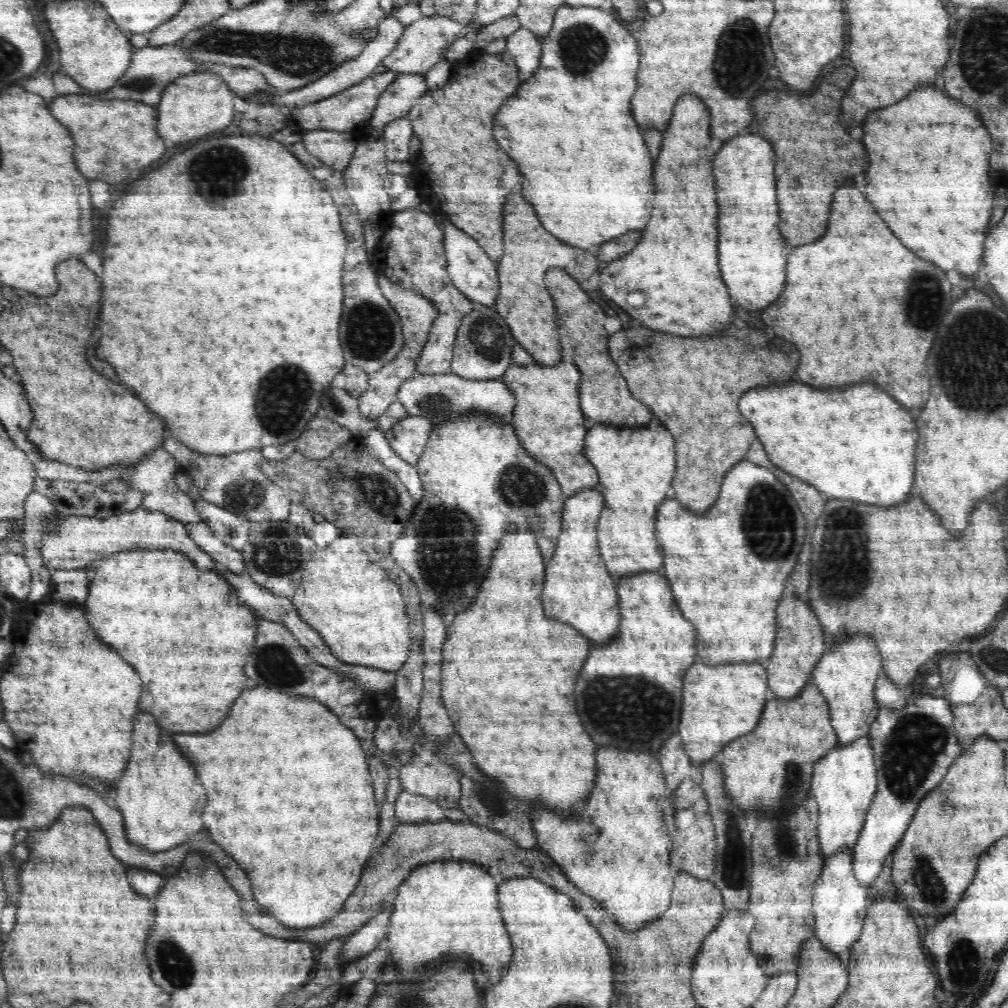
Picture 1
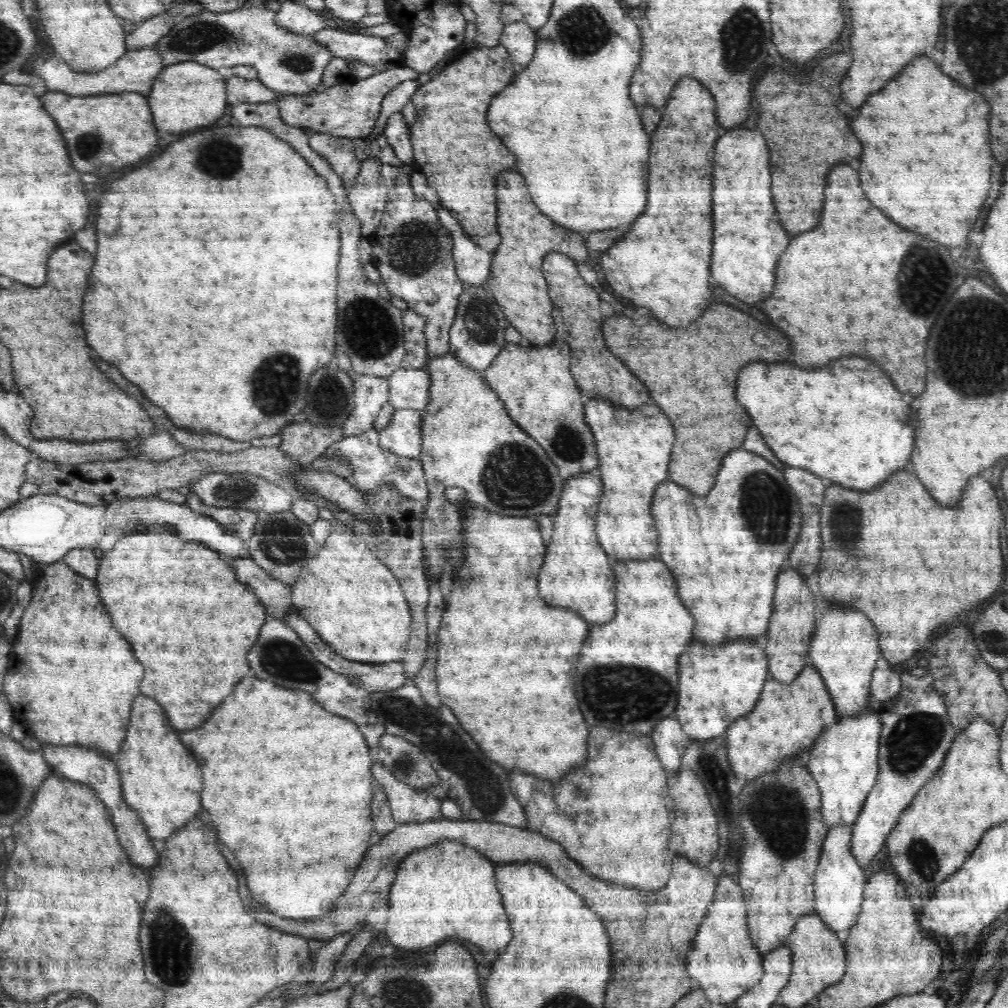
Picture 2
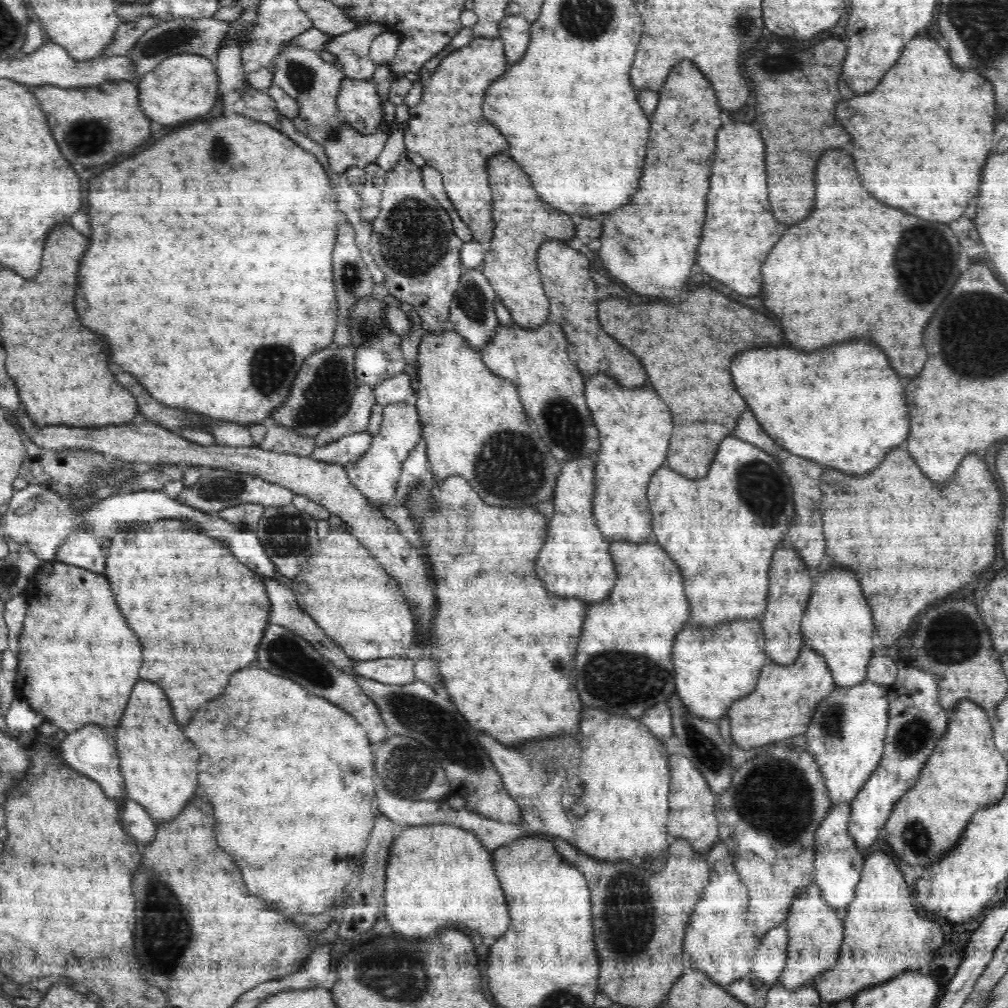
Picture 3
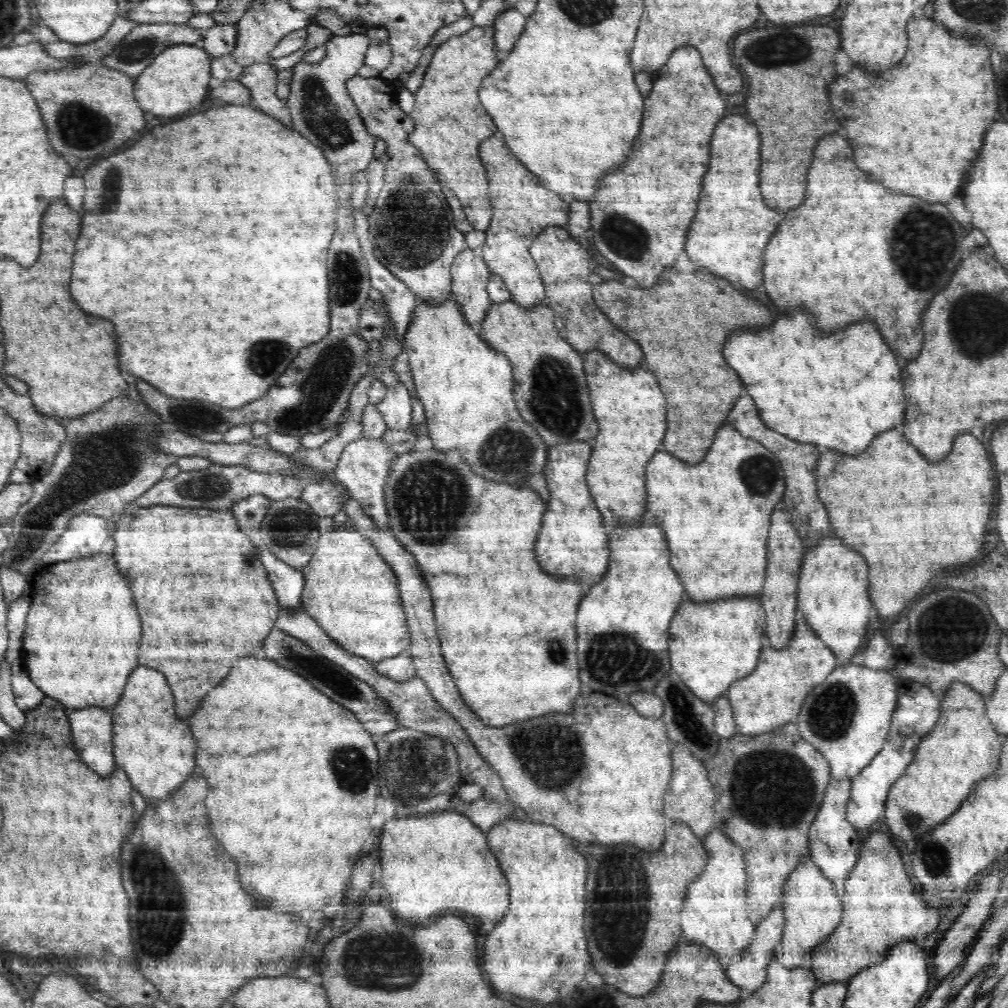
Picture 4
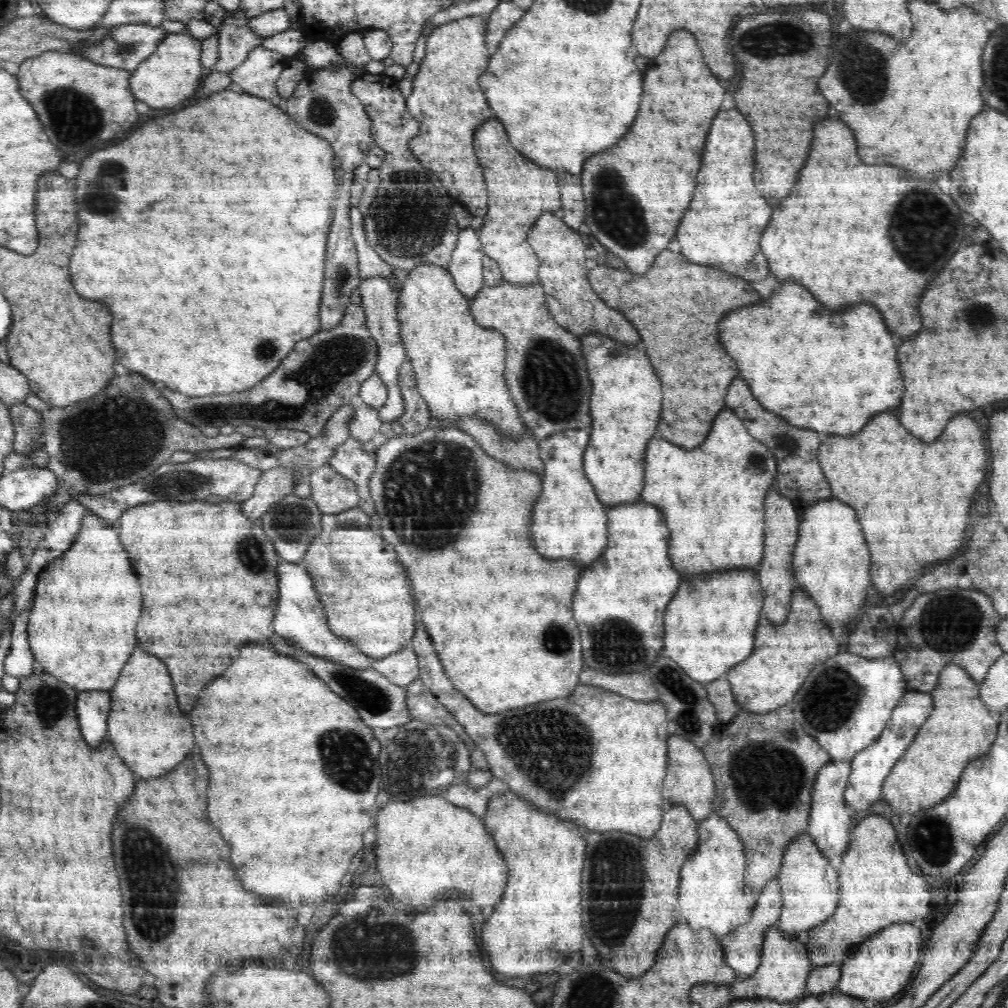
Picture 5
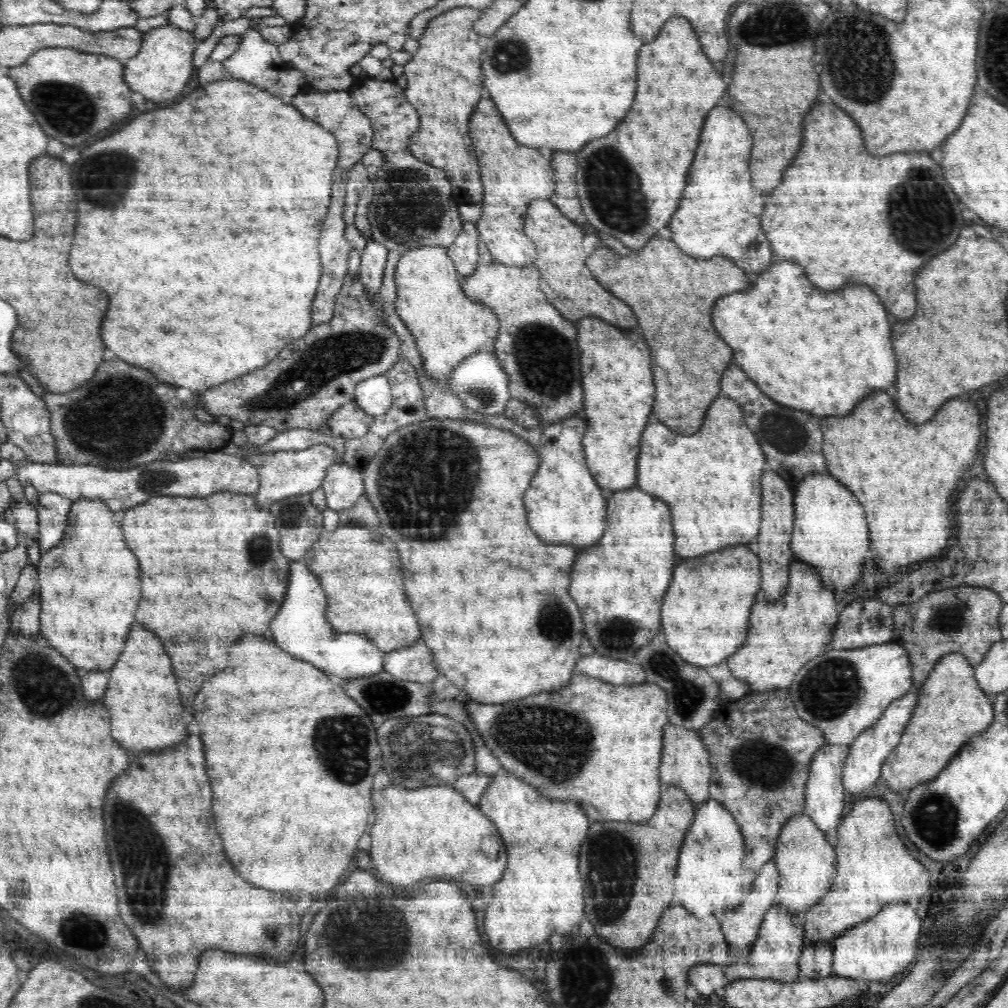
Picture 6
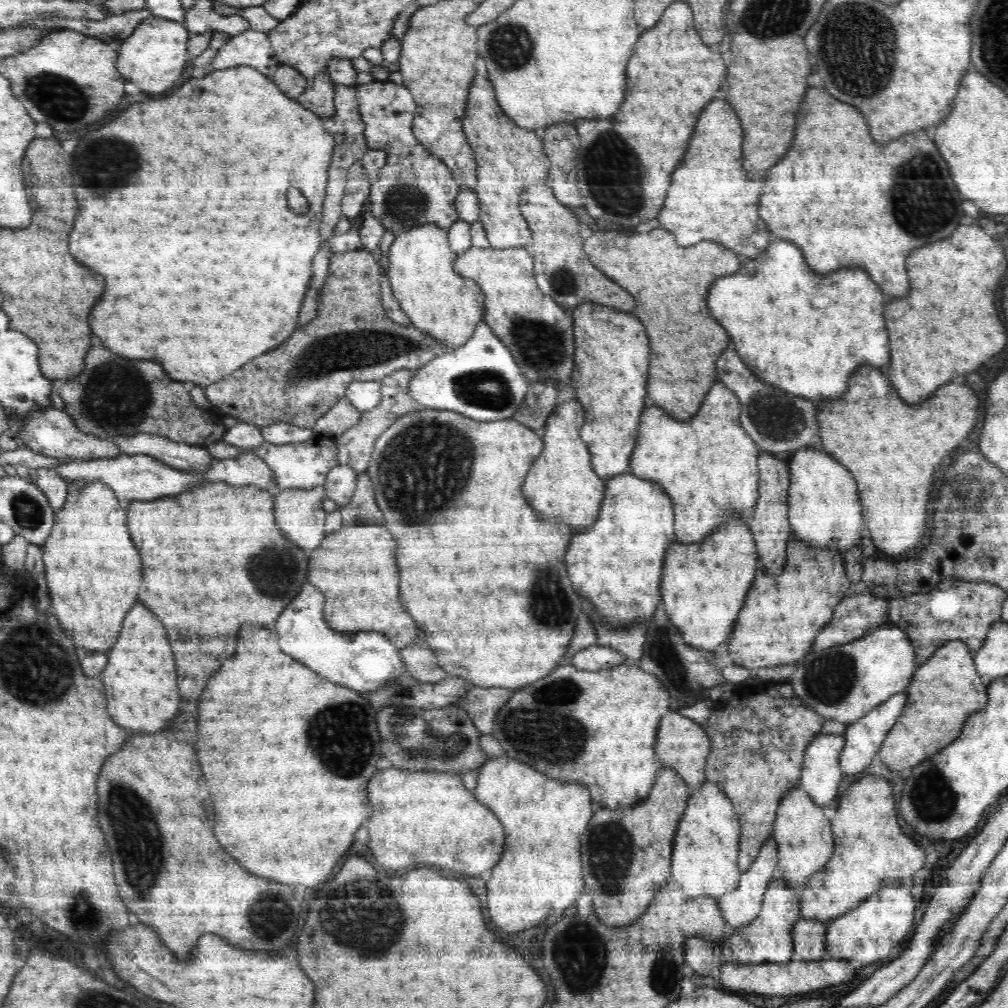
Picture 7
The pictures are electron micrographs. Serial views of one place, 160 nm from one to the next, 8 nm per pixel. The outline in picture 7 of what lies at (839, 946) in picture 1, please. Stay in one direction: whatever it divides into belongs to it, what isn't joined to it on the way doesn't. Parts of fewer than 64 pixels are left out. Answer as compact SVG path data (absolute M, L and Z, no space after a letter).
M818 734L807 744L801 770L802 789L822 808L837 800L844 774L839 762L844 736Z

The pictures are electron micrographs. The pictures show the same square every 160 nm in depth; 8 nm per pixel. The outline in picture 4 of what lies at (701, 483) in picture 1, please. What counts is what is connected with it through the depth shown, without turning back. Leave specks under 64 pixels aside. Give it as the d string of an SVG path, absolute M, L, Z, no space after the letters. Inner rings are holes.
M670 268L666 270L666 274L660 276L658 284L655 283L652 290L628 288L628 284L624 286L620 282L610 280L593 285L593 299L606 317L609 317L610 322L620 327L641 346L646 360L644 364L648 366L648 370L658 370L654 374L658 374L658 384L666 394L666 438L662 448L670 450L670 454L684 459L687 464L698 463L709 450L715 432L724 424L731 410L730 406L734 406L735 399L745 392L737 371L734 372L724 362L722 342L726 342L726 334L730 334L734 326L752 326L757 329L769 325L772 316L768 308L764 308L760 301L748 300L732 288L729 280L718 278L718 275L710 276L706 272L674 274ZM666 342L672 344L672 354L660 352L662 346L666 346Z

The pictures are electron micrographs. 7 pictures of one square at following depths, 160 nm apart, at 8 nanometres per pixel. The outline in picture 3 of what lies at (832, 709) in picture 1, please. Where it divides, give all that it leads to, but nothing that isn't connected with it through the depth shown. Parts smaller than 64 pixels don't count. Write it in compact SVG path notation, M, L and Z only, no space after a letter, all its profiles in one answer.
M834 563L832 569L811 586L811 596L801 621L804 643L825 656L837 686L851 686L867 678L866 669L873 658L874 632L872 610L862 596L856 571Z

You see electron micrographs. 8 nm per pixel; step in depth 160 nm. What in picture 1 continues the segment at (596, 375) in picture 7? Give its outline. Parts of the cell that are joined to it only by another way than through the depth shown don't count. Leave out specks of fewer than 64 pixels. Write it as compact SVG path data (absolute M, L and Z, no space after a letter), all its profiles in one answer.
M652 420L646 426L622 427L605 422L588 426L581 453L594 465L603 488L604 508L598 522L603 563L616 580L642 572L661 572L665 556L656 538L656 512L670 496L668 488L676 472L674 438Z

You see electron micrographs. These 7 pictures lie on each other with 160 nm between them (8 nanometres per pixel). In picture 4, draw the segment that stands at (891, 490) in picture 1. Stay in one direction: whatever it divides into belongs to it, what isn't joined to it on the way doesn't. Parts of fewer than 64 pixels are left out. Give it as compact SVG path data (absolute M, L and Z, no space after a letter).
M796 312L774 326L754 329L754 334L744 330L732 334L724 356L753 398L762 422L798 442L858 454L870 446L878 430L903 422L906 400L898 360L872 322L820 336L816 318Z

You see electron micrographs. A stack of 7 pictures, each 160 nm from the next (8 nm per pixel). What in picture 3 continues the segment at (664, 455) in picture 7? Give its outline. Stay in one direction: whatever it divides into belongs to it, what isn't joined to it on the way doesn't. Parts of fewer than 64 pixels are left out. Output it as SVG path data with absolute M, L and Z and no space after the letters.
M724 438L719 446L716 460L704 480L688 480L672 470L660 468L651 476L647 490L654 526L652 538L666 546L666 552L682 572L686 582L686 598L692 610L690 620L710 627L724 620L739 617L756 619L756 616L765 614L774 542L778 542L778 538L785 540L795 517L790 479L782 472L777 459L739 438Z

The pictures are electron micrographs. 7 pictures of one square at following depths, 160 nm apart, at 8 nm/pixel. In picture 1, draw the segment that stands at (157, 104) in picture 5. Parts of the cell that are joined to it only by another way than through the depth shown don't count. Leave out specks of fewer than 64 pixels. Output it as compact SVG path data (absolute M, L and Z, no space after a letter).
M192 72L186 74L182 78L176 78L166 86L166 90L162 90L162 98L160 98L160 106L158 106L158 134L162 138L168 138L172 142L190 142L192 138L204 138L216 130L222 130L226 126L230 126L234 120L234 98L233 92L228 85L220 78L216 72Z

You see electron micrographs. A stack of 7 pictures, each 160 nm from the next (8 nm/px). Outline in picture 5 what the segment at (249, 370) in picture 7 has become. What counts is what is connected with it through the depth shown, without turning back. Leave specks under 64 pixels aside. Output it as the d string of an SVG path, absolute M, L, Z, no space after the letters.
M348 302L343 308L342 322L332 330L320 330L304 340L302 344L298 342L290 356L279 363L274 372L258 382L257 386L248 391L238 391L232 394L214 394L200 397L190 397L185 394L170 391L166 388L165 399L172 405L174 414L186 422L192 423L196 427L204 429L206 427L222 428L224 424L230 426L240 426L249 424L254 428L288 429L308 433L311 437L317 437L323 431L324 425L330 417L337 412L341 406L350 402L352 396L356 396L361 390L361 383L370 378L376 370L377 358L380 349L377 342L370 334L367 326L367 316L362 305Z

